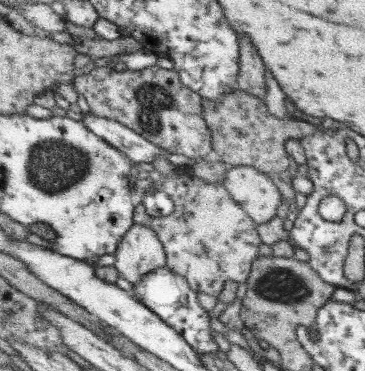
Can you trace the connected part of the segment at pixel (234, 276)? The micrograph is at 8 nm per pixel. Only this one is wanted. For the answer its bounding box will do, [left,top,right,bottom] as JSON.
[134,166,260,297]

